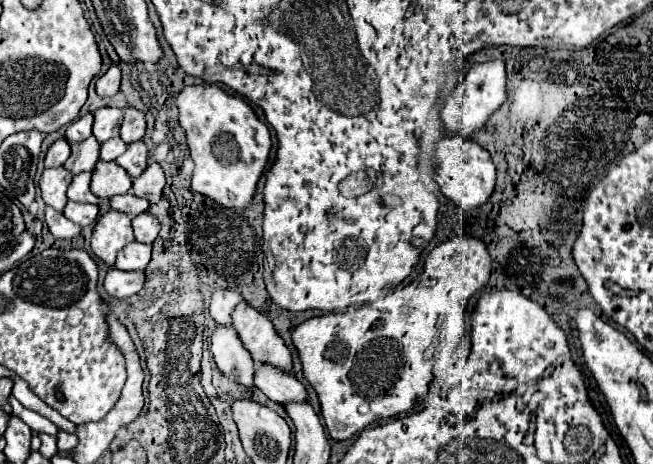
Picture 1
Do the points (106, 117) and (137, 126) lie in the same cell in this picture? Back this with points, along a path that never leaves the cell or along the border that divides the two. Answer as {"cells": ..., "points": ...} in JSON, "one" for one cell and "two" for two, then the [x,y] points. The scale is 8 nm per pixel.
{"cells":"two","points":[[119,137],[120,126],[122,125],[124,119],[123,110]]}

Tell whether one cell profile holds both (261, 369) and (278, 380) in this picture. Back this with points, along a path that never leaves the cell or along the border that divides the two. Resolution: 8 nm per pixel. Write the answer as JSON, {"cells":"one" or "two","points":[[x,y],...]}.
{"cells":"one","points":[[270,378]]}

